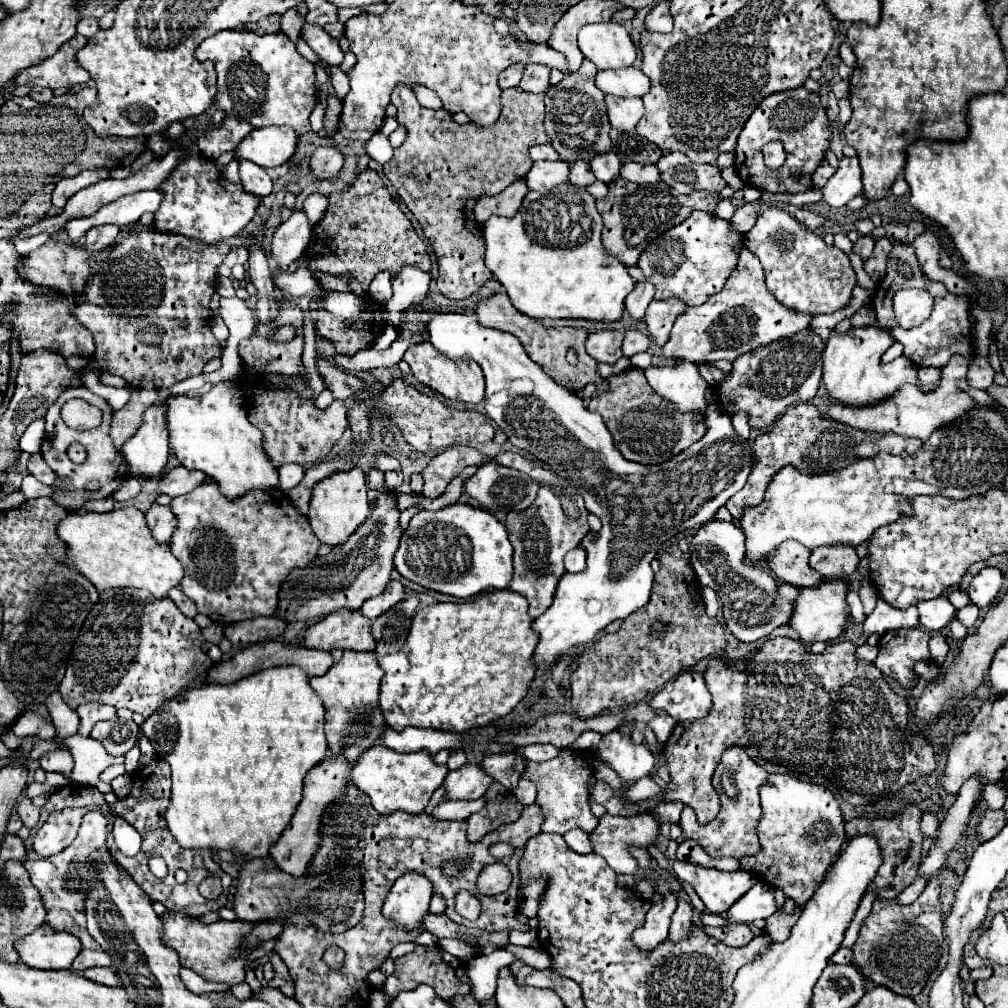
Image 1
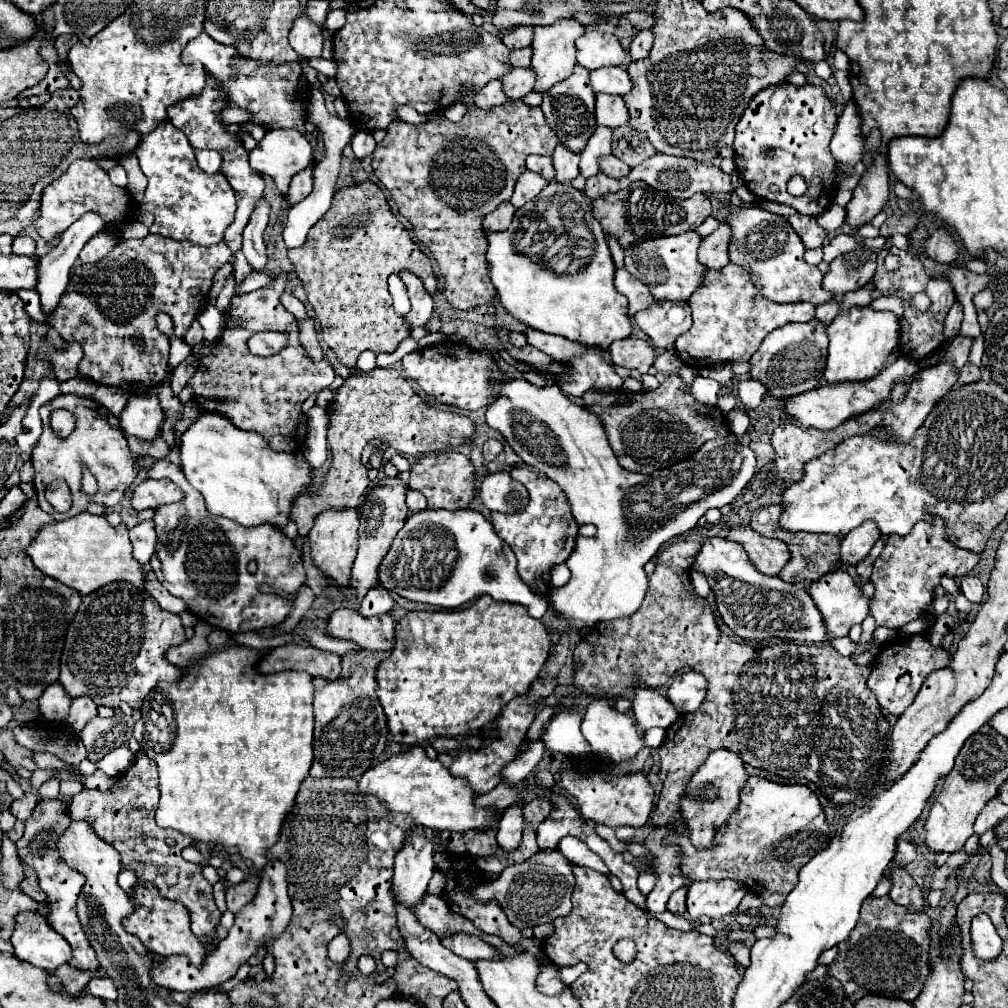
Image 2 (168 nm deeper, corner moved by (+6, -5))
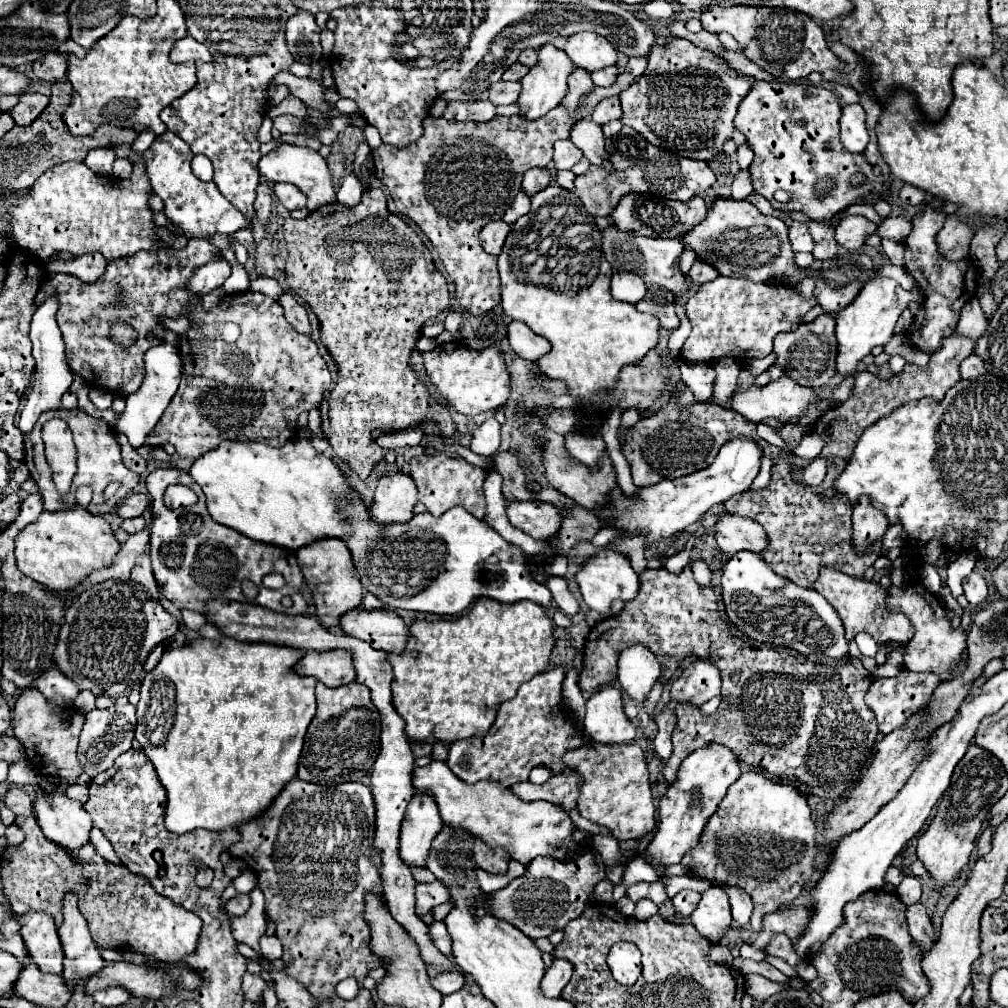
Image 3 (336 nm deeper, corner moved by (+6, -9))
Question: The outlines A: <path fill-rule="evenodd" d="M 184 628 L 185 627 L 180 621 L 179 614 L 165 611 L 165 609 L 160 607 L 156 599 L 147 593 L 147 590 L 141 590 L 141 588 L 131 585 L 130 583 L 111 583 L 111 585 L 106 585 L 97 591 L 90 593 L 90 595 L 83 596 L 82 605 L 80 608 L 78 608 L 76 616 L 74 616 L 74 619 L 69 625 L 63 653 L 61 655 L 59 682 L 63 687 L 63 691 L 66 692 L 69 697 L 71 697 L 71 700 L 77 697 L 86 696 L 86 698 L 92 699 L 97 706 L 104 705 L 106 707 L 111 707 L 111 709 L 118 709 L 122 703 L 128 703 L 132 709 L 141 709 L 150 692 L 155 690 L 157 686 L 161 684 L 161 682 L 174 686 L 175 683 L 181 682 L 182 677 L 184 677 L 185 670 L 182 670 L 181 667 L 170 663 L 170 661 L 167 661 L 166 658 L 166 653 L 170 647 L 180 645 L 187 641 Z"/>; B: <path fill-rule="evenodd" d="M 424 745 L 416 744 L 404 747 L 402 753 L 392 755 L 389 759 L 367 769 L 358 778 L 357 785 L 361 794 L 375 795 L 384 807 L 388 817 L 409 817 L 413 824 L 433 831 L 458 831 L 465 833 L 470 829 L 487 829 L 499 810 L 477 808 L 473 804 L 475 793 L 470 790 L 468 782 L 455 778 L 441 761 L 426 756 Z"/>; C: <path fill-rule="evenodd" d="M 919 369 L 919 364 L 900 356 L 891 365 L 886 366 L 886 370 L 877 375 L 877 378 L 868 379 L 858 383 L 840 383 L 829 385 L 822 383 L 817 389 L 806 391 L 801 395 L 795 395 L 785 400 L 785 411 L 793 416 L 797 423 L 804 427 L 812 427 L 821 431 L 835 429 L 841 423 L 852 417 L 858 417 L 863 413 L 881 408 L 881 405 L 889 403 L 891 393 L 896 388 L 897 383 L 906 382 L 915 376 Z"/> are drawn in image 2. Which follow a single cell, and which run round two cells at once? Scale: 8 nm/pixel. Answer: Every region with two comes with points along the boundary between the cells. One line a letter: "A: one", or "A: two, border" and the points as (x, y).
A: one
B: one
C: one

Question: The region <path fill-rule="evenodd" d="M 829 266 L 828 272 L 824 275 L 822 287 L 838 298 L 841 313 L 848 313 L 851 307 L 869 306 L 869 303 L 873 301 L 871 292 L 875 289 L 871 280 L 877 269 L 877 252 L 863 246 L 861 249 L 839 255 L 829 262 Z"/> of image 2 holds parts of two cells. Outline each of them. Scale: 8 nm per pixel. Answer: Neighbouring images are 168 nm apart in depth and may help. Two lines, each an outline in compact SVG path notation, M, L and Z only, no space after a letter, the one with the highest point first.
M863 246L839 255L829 262L829 266L822 287L840 299L845 293L856 291L871 282L877 269L877 252Z
M869 282L865 285L865 287L856 289L856 291L845 293L845 295L838 299L841 313L848 313L848 310L850 310L851 307L869 306L869 303L873 301L871 296L873 289L875 289L874 283Z

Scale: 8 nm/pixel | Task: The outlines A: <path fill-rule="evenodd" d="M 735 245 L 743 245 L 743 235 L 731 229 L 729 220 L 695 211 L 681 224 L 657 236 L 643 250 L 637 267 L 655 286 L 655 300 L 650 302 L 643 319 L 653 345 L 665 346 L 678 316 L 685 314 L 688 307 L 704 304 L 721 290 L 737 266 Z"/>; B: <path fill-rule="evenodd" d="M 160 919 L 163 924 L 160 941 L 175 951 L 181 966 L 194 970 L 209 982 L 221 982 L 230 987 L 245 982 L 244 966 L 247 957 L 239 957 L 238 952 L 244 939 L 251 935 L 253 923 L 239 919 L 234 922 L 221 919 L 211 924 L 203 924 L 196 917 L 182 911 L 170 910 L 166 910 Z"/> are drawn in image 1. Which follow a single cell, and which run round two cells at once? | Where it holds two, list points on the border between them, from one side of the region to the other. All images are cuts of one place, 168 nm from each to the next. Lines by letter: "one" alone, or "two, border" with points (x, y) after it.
A: two, border (655, 299), (678, 297), (689, 306)
B: one

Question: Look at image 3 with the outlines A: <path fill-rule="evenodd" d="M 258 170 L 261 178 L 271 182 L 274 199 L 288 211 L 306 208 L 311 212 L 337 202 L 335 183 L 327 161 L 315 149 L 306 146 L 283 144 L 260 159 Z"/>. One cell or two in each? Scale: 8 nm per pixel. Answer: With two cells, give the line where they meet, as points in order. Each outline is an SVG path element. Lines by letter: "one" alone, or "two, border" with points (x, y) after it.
A: two, border (272, 185), (279, 181), (293, 184), (306, 197), (307, 206)

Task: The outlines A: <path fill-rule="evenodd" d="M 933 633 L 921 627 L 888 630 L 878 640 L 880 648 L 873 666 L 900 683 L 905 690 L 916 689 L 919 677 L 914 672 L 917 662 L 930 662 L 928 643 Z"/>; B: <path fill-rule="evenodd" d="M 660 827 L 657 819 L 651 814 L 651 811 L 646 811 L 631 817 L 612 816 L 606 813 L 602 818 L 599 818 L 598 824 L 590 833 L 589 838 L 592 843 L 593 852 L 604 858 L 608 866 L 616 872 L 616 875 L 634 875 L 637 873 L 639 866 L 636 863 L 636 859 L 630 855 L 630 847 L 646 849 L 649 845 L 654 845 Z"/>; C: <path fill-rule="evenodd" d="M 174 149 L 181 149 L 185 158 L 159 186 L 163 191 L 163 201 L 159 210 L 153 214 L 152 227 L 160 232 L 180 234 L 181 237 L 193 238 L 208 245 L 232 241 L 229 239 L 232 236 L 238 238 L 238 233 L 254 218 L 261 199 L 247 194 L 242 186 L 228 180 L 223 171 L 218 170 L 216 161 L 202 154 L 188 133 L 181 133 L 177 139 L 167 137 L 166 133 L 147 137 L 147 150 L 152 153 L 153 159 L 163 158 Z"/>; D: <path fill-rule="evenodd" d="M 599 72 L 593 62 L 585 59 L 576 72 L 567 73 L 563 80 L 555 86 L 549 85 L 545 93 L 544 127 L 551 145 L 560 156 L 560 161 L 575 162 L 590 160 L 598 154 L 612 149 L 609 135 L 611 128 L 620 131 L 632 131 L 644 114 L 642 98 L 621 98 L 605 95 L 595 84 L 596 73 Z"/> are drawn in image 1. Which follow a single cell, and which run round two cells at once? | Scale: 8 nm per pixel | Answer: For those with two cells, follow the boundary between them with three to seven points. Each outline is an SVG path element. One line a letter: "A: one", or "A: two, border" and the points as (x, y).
A: one
B: one
C: one
D: two, border (605, 95), (604, 103), (611, 127)

